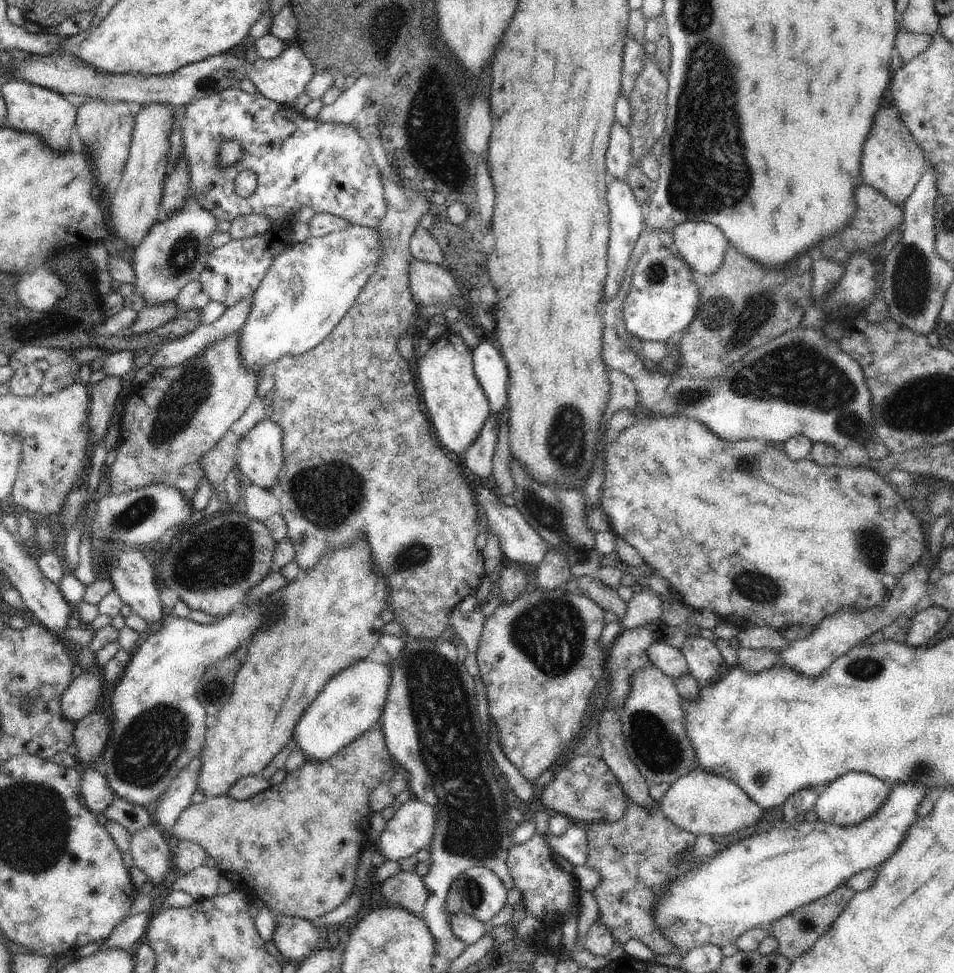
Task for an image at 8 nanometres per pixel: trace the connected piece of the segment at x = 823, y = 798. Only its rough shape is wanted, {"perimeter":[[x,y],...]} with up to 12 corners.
{"perimeter":[[850,772],[832,782],[813,810],[822,822],[860,824],[892,786]]}

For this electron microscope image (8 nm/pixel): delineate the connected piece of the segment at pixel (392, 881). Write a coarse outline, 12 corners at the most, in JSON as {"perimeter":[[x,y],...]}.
{"perimeter":[[398,872],[381,886],[382,900],[423,917],[428,888],[422,876]]}

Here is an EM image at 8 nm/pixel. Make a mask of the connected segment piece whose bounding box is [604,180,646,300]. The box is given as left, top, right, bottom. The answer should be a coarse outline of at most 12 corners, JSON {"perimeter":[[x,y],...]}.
{"perimeter":[[631,186],[608,190],[610,240],[604,300],[616,298],[645,215]]}

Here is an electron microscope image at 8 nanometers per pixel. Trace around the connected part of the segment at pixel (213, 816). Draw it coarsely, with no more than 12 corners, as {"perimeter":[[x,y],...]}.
{"perimeter":[[384,728],[168,836],[238,891],[314,920],[353,893]]}

